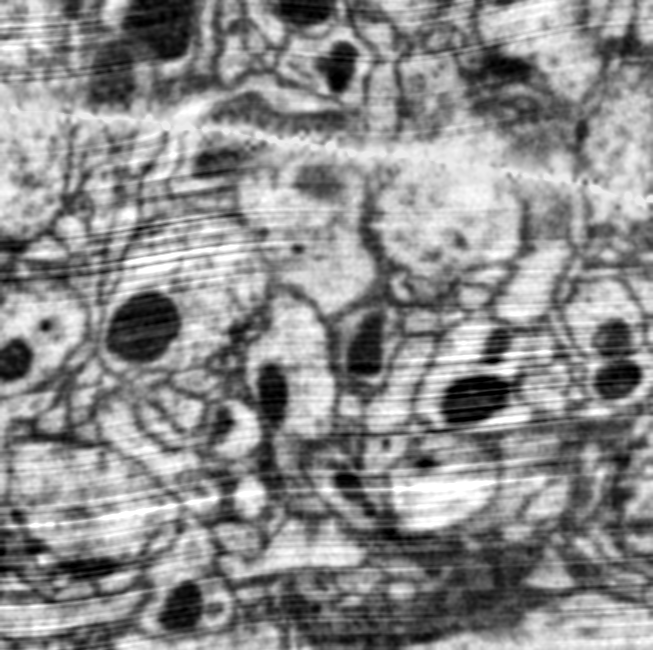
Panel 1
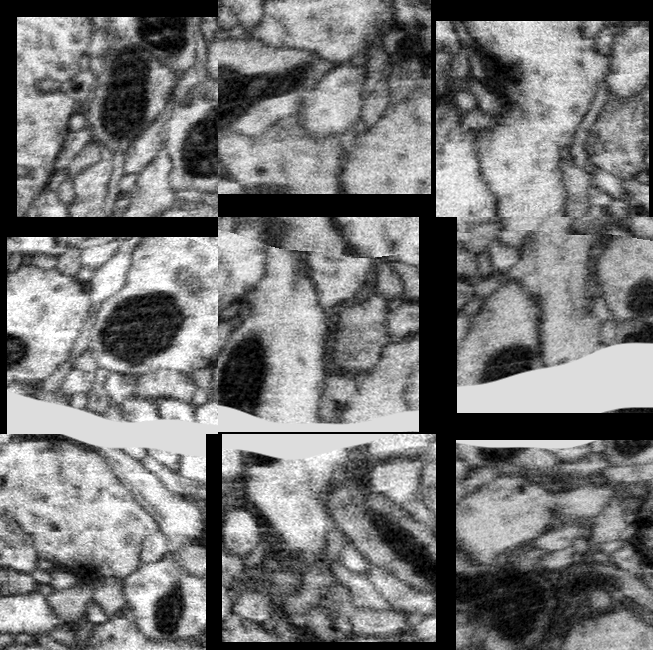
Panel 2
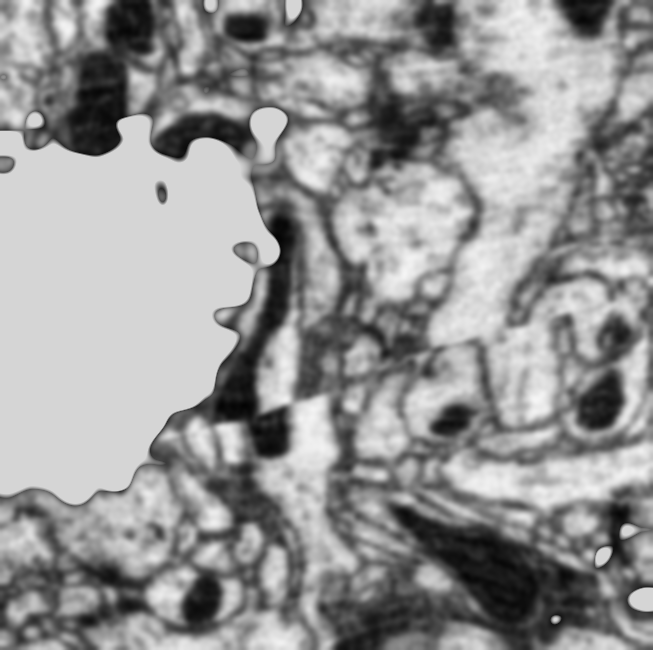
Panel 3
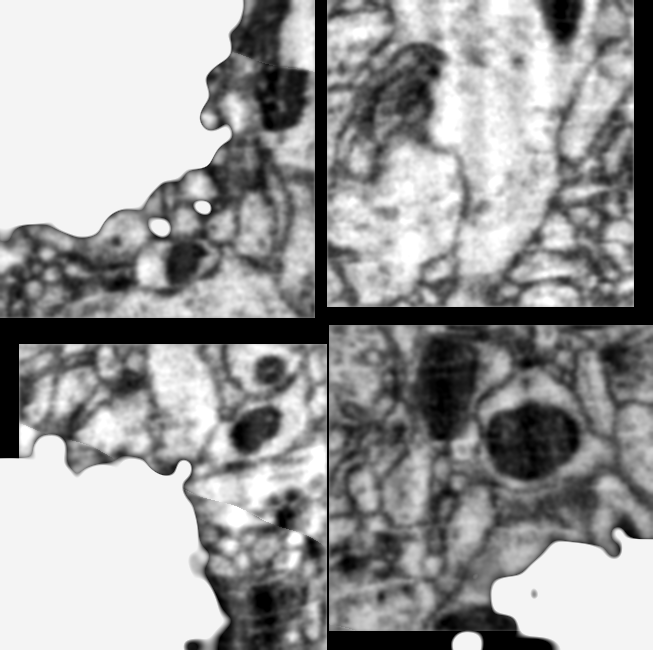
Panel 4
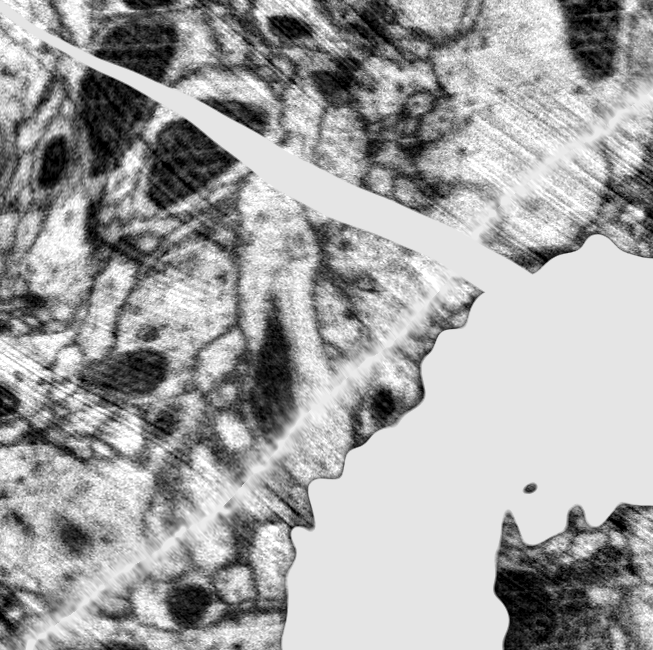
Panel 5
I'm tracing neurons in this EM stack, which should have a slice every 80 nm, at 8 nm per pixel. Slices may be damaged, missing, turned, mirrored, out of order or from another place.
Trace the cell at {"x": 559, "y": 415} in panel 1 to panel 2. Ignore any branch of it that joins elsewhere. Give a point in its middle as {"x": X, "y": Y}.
{"x": 529, "y": 38}

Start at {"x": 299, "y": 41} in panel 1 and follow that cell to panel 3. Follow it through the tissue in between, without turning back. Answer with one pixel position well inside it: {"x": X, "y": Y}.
{"x": 312, "y": 88}

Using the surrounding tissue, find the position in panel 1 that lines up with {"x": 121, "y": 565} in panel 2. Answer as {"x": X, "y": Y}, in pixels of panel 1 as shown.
{"x": 128, "y": 560}

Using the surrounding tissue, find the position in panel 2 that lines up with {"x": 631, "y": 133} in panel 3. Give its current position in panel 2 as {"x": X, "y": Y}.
{"x": 620, "y": 138}

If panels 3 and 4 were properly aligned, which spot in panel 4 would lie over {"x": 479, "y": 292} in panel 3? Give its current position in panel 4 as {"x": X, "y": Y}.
{"x": 475, "y": 277}

